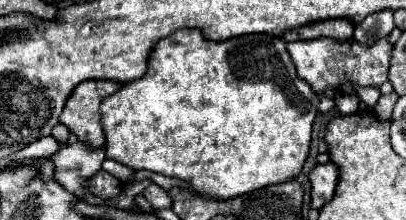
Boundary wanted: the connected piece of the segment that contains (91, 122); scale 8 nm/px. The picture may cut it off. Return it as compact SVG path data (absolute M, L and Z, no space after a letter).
M85 80L81 82L65 102L59 122L69 128L71 134L85 142L89 148L103 148L105 134L101 130L99 104L103 98L115 94L123 84L111 80Z

